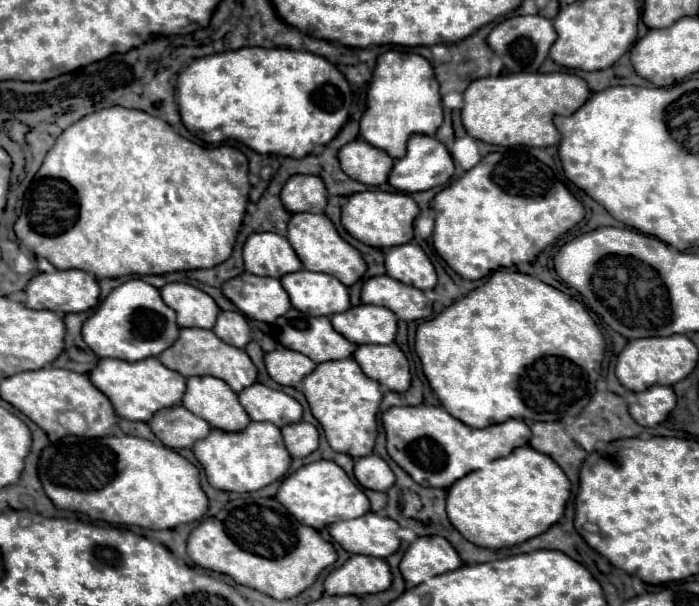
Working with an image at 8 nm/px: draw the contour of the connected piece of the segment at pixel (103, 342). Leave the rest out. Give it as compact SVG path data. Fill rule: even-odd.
M129 279L103 299L95 313L83 323L81 333L97 357L115 357L135 363L147 357L157 357L171 347L179 337L179 327L175 323L175 311L163 303L159 289L141 279Z

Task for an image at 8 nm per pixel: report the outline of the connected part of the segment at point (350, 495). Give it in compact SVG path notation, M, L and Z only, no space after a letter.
M315 461L315 463L303 465L295 473L287 475L283 479L275 499L281 505L285 505L299 523L309 525L313 529L323 529L331 523L343 521L343 519L361 517L361 515L369 513L369 509L371 509L367 495L333 461Z

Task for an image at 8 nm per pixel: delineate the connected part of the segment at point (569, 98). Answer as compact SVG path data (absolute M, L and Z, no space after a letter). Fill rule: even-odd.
M509 73L483 77L475 79L463 93L465 105L461 117L467 133L479 141L505 147L551 147L561 141L553 117L575 113L589 97L587 83L573 73Z

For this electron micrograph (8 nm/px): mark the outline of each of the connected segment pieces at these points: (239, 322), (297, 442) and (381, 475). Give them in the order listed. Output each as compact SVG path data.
M221 311L213 331L221 341L239 349L245 349L245 345L249 343L249 333L251 333L247 319L239 311Z
M295 423L281 429L291 457L307 457L319 447L319 431L311 423Z
M379 455L359 457L355 461L355 479L361 487L373 491L387 491L395 483L391 467Z

